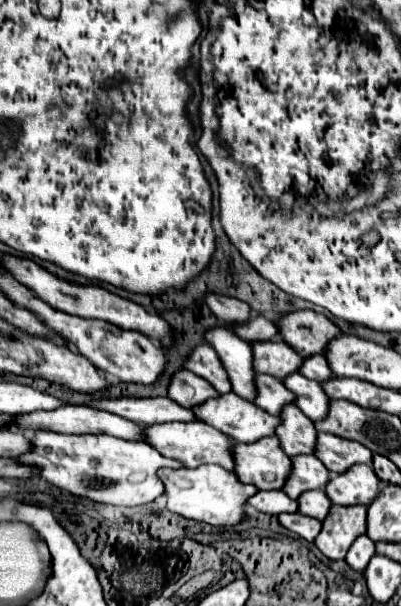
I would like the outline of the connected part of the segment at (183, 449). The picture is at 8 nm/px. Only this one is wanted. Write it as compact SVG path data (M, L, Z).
M163 423L161 427L147 427L147 443L157 447L161 455L171 459L181 459L185 467L195 469L205 463L217 463L227 471L235 469L233 461L233 439L207 423Z

